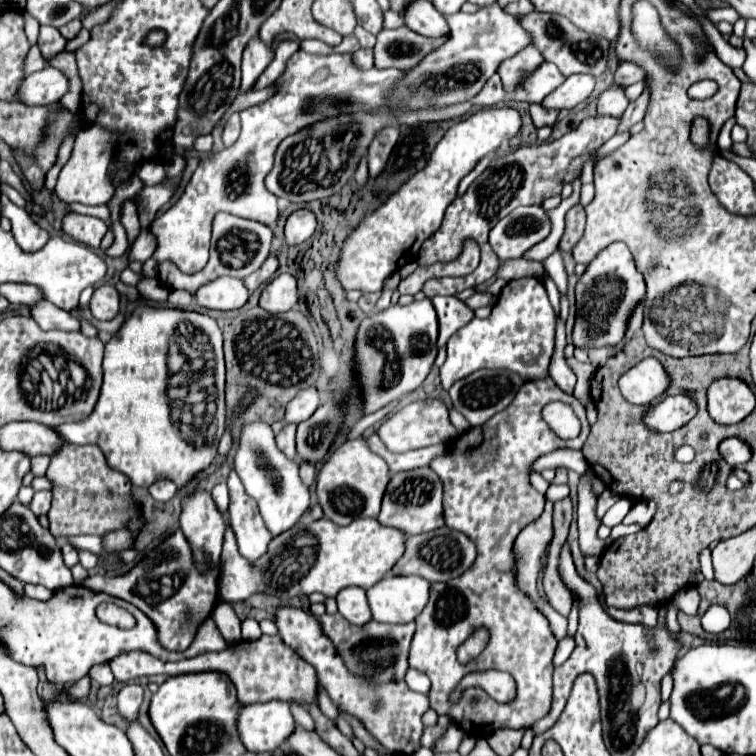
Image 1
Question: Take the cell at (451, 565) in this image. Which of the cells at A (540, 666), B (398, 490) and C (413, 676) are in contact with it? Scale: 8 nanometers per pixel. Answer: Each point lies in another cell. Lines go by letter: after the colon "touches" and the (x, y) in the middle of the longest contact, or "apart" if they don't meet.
A: touches (473, 560)
B: touches (427, 532)
C: apart

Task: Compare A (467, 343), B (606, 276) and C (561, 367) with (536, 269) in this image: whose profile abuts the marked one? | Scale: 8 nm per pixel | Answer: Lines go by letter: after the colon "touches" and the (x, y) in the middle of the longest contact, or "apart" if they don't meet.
A: touches (525, 276)
B: apart
C: apart

